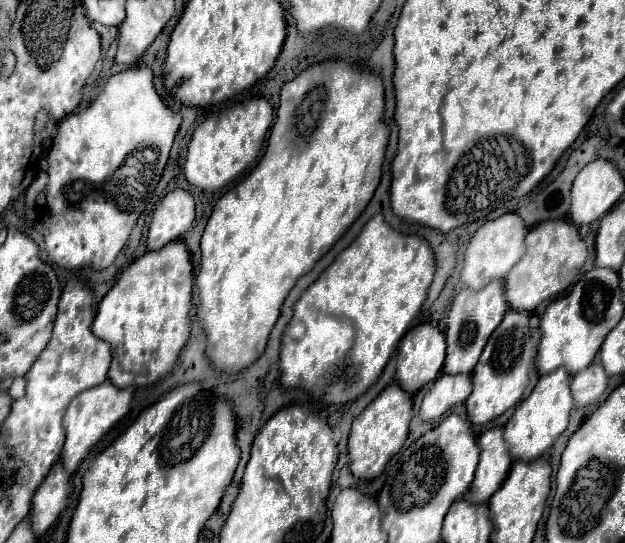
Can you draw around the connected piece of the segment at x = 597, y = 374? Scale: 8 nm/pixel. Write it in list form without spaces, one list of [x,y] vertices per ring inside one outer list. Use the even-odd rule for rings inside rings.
[[[590,364],[582,372],[572,376],[572,396],[576,406],[590,406],[600,400],[608,386],[608,376],[602,364]]]

